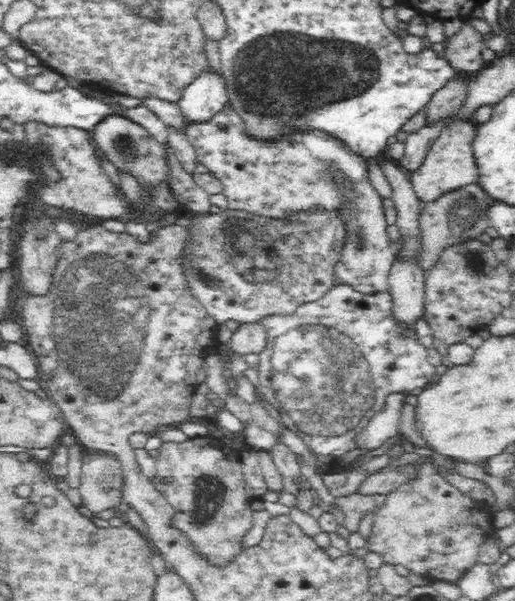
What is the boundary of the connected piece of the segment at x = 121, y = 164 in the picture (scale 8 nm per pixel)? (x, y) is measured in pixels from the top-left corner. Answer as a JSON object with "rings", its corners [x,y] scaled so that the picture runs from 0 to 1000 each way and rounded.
{"rings":[[[212,193],[181,216],[181,236],[223,280],[258,293],[270,306],[295,308],[326,295],[322,251],[315,241],[270,206],[237,193]]]}

